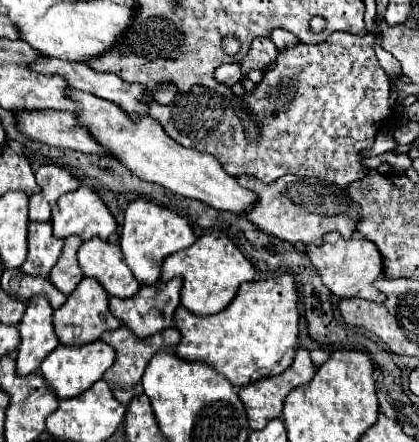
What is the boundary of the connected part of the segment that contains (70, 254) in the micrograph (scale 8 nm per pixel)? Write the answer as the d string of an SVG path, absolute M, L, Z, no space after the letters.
M75 235L65 239L63 253L49 273L49 281L65 295L69 295L77 287L77 283L83 279L83 271L81 271L79 261L77 261L77 249L81 243L83 241L75 239Z

